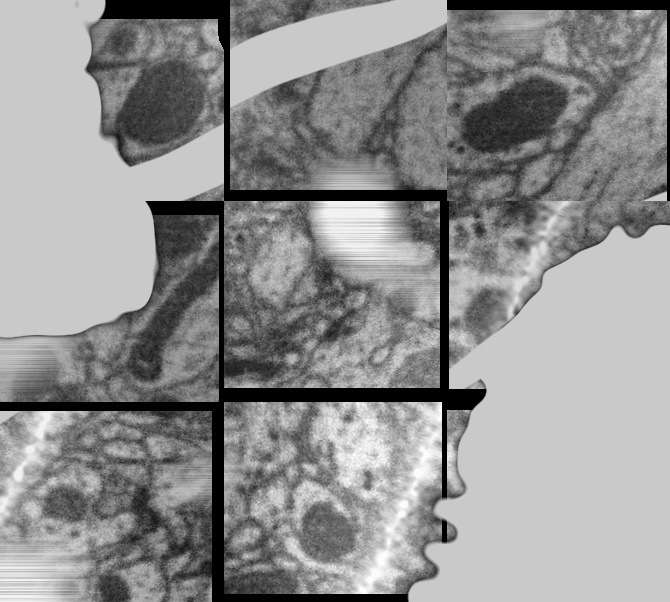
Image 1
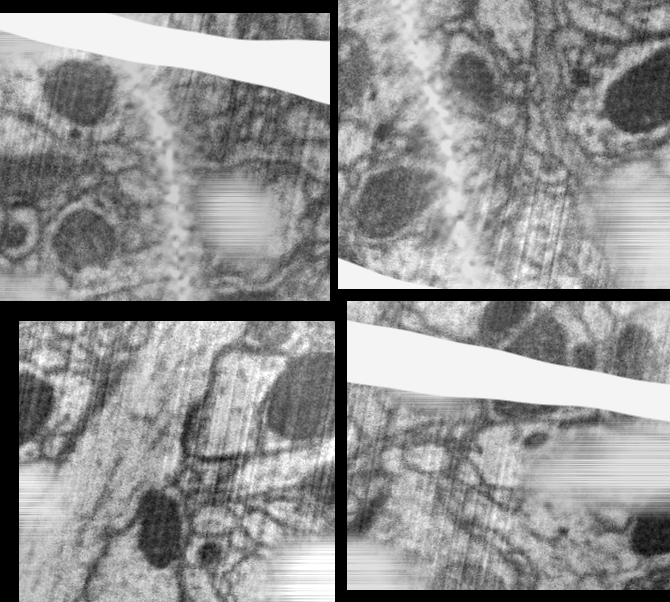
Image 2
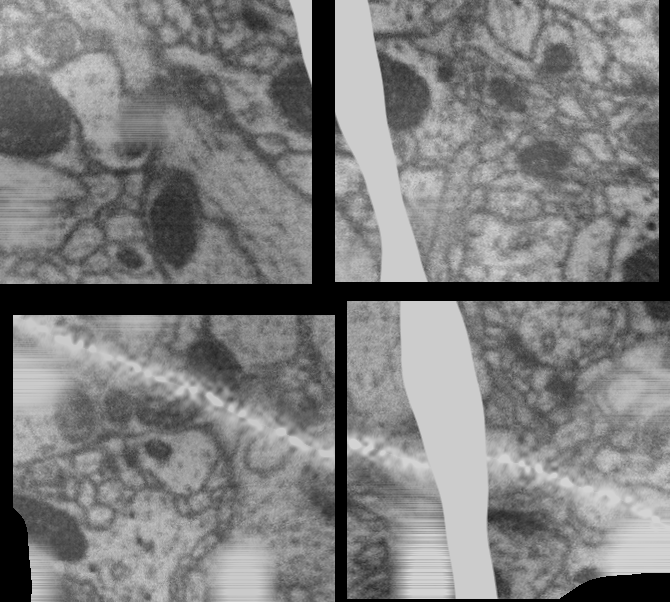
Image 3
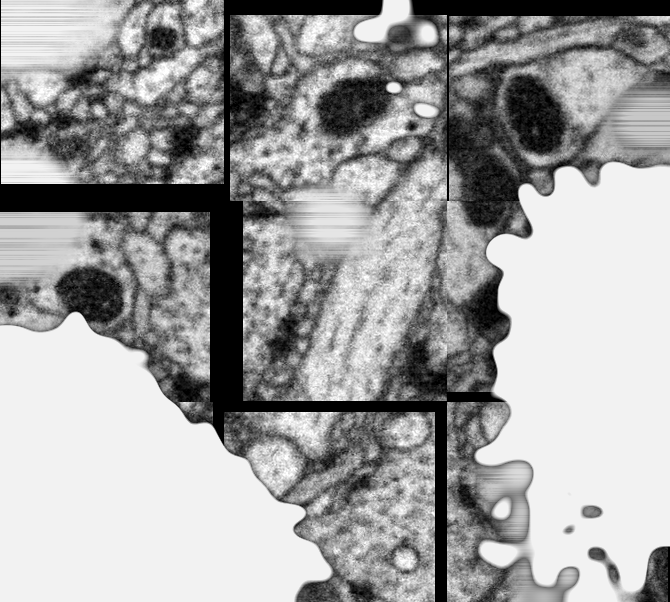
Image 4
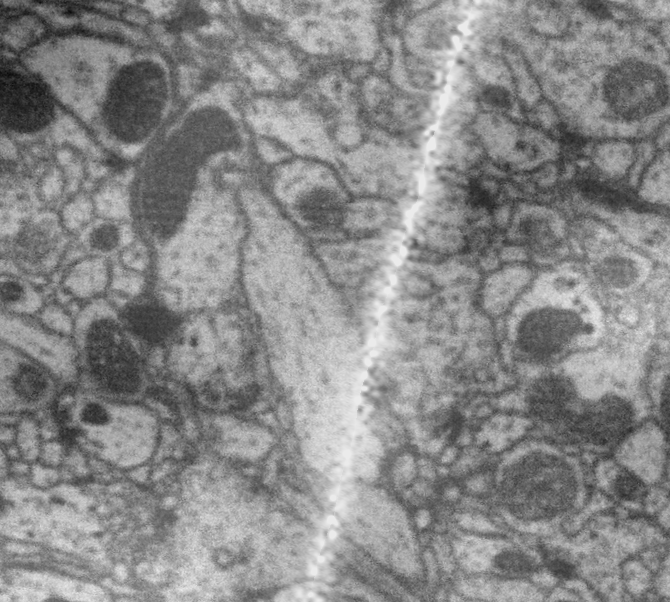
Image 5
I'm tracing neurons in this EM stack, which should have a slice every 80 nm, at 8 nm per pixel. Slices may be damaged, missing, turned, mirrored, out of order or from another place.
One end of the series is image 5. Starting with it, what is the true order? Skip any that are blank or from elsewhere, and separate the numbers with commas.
5, 4, 3, 2, 1

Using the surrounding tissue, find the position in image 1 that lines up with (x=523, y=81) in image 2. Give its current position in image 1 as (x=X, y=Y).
(x=374, y=523)

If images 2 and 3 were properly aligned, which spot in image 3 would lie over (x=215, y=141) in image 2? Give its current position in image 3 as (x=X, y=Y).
(x=534, y=370)

